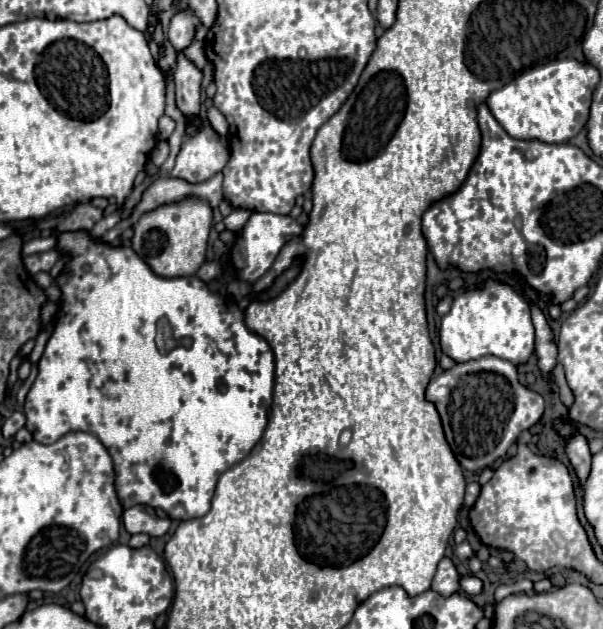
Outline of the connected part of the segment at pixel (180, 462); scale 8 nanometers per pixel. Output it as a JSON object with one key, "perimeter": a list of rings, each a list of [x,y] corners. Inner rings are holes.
{"perimeter":[[[87,231],[57,233],[57,237],[59,237],[57,249],[61,249],[63,253],[69,253],[71,263],[65,267],[63,275],[57,279],[57,285],[63,291],[61,319],[55,321],[57,323],[55,331],[53,331],[51,339],[47,341],[47,347],[39,359],[37,379],[31,387],[31,391],[27,393],[27,399],[25,399],[27,425],[25,427],[31,431],[33,439],[39,443],[57,441],[59,437],[63,437],[63,433],[71,433],[71,431],[93,433],[103,443],[103,447],[109,451],[109,455],[113,459],[115,491],[117,491],[117,497],[125,509],[131,505],[143,503],[143,505],[151,505],[151,507],[161,507],[171,519],[203,517],[203,513],[207,513],[207,509],[211,507],[211,497],[213,497],[219,475],[225,473],[231,465],[243,461],[243,457],[247,457],[247,453],[251,453],[251,449],[255,447],[255,443],[263,435],[263,429],[267,427],[267,415],[269,415],[269,407],[271,407],[273,381],[275,381],[275,373],[273,373],[275,365],[273,365],[273,357],[271,357],[271,347],[267,345],[267,341],[263,341],[263,337],[255,337],[255,333],[251,333],[247,329],[245,315],[241,313],[241,309],[235,303],[233,303],[233,313],[231,313],[231,307],[225,303],[225,299],[219,295],[213,295],[199,277],[195,277],[195,275],[175,277],[175,279],[159,277],[149,269],[149,265],[143,259],[139,259],[135,255],[135,251],[131,247],[109,247],[107,243],[97,243]],[[163,317],[169,317],[169,323],[175,331],[175,339],[189,337],[193,341],[191,347],[178,346],[167,354],[161,355],[159,353],[159,349],[155,345],[155,335],[157,335],[157,323]]]}

